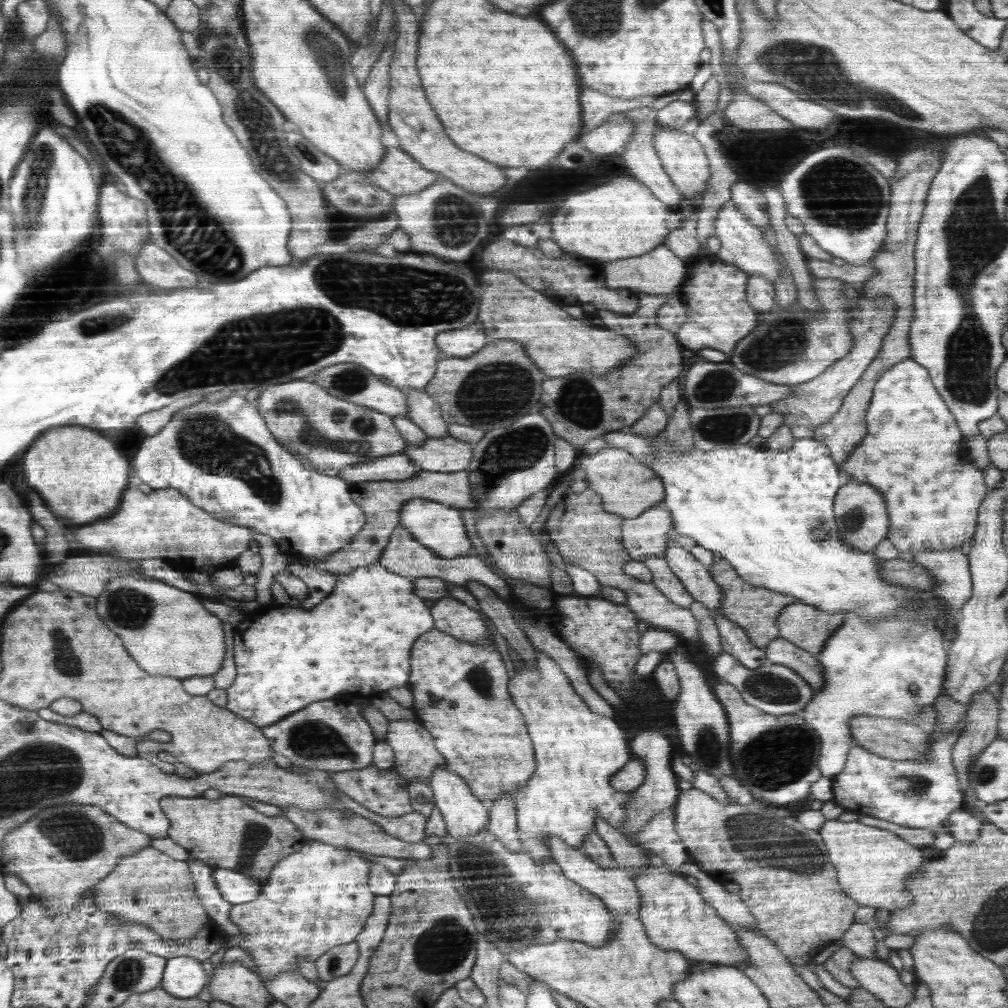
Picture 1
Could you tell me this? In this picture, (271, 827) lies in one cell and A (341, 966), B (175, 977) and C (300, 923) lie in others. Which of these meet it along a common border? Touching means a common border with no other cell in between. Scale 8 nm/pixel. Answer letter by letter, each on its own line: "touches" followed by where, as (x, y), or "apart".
A: apart
B: apart
C: touches (284, 858)

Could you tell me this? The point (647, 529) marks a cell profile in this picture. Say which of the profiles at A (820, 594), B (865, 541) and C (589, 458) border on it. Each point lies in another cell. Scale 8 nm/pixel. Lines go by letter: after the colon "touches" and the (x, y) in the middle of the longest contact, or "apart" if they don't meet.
A: touches (672, 520)
B: apart
C: touches (642, 512)

